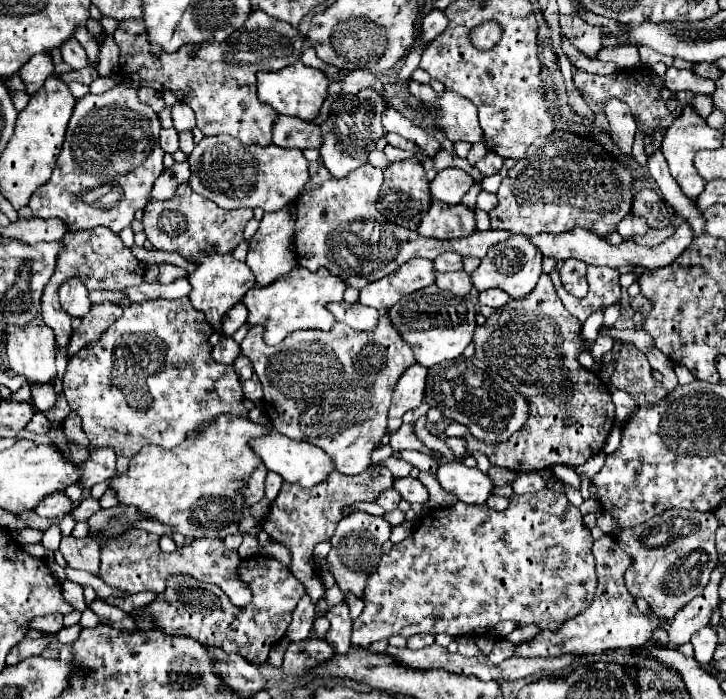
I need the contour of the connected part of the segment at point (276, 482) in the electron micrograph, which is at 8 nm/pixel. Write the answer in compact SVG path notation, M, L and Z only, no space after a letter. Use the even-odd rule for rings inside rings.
M267 473L267 479L265 479L265 489L267 489L267 499L273 501L281 489L281 477L277 477L277 473Z

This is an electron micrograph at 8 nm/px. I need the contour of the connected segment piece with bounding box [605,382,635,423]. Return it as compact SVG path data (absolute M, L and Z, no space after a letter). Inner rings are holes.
M611 382L605 383L605 385L607 385L612 401L615 404L615 420L620 423L625 423L634 409L635 403L632 396L614 387Z

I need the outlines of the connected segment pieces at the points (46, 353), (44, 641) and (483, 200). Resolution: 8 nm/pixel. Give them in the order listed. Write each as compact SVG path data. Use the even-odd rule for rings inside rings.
M37 325L37 327L9 327L7 333L7 359L9 359L9 369L15 375L23 375L27 383L18 391L12 393L8 399L16 401L31 401L31 385L41 385L41 383L51 383L55 377L55 333L47 325Z
M25 637L19 645L15 645L11 651L9 651L9 657L7 657L7 663L9 665L17 665L19 661L27 659L27 657L35 657L35 655L41 655L41 651L53 641L53 637L39 637L39 639L29 639Z
M481 191L481 195L477 197L477 209L481 209L481 211L491 211L493 209L493 205L497 205L497 197L493 195L493 193L487 193L487 191Z

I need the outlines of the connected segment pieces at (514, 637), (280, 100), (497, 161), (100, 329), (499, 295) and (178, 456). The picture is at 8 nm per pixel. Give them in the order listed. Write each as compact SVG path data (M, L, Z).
M531 624L524 627L517 627L504 639L507 639L508 641L511 641L512 643L516 644L522 641L531 640L540 632L541 632L541 629L539 627Z
M301 61L287 65L279 71L259 71L257 73L257 97L261 103L271 105L281 115L299 117L303 121L313 121L319 115L319 109L327 97L327 85L329 81L319 69L307 67Z
M489 151L475 167L477 167L483 175L495 175L495 173L499 173L499 169L503 167L503 159L497 157L497 153Z
M103 301L97 305L91 305L91 311L87 317L81 319L81 325L73 331L69 347L67 347L67 355L75 355L79 353L85 345L95 343L101 339L101 335L107 331L107 327L123 313L123 307L119 303L111 303L111 301Z
M487 289L487 291L479 293L479 303L487 305L487 307L493 307L493 309L503 307L509 301L511 301L511 297L505 291L499 291L499 289Z
M229 415L217 417L217 421L209 425L205 433L201 433L201 437L189 437L189 441L185 441L185 445L179 445L177 449L165 451L157 449L157 445L147 445L137 453L137 457L131 459L125 475L113 475L107 481L109 489L115 491L121 505L137 507L137 511L145 519L171 525L177 533L185 535L187 539L199 539L199 537L223 539L239 531L239 521L243 517L243 507L245 507L241 491L247 487L253 469L261 463L261 459L249 449L247 443L249 439L261 437L267 431L269 431L267 425L253 423L251 419L229 417Z

